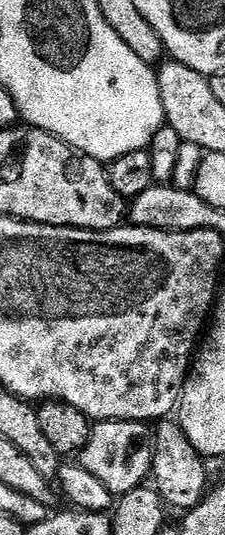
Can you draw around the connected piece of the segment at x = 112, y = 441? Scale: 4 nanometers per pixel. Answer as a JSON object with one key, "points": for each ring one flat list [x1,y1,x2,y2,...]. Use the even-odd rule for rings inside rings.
{"points":[[99,421,92,426,89,433,89,445,85,445,85,449,79,452,77,461,85,469,89,469,89,473,93,473,93,477,98,477,118,497,129,493,129,489,137,489,148,482,154,452,155,437,152,428,147,423,138,423,137,421]]}

